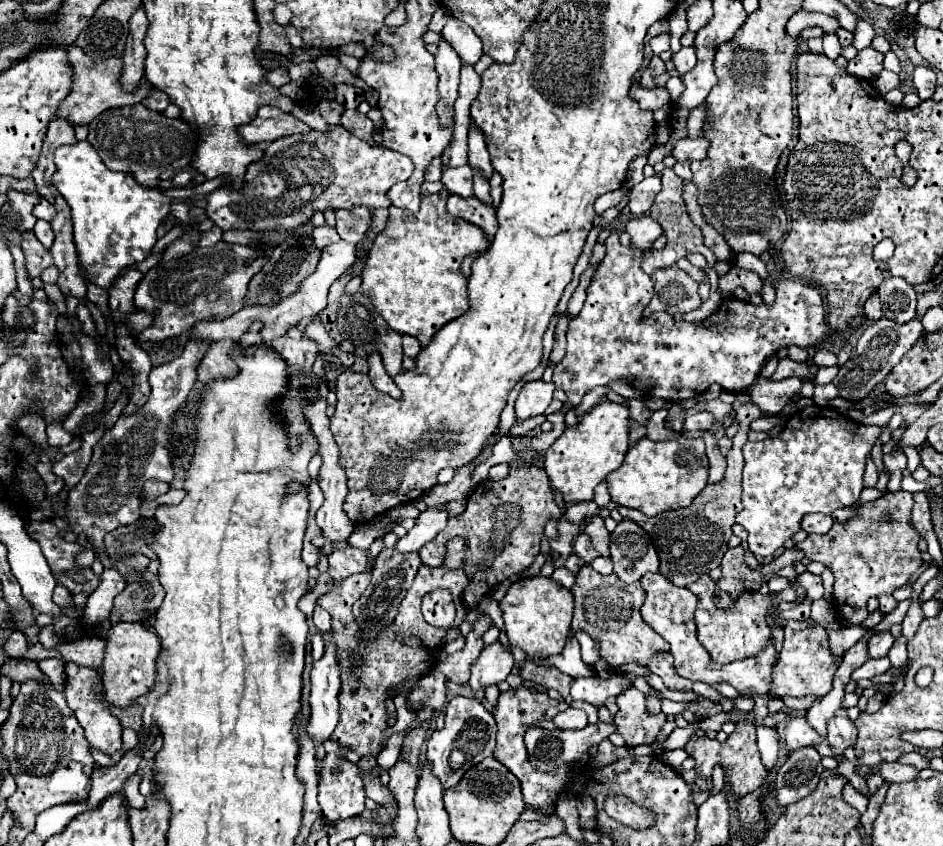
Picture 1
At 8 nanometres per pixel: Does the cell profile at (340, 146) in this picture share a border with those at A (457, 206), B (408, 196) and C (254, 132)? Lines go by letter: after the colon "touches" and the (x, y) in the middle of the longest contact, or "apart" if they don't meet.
A: apart
B: touches (390, 188)
C: touches (288, 135)

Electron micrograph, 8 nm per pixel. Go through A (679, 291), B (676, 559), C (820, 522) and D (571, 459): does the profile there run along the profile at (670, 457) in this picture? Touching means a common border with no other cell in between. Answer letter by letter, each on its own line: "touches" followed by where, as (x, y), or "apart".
A: apart
B: touches (666, 510)
C: apart
D: touches (620, 464)

